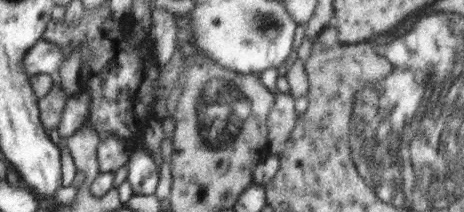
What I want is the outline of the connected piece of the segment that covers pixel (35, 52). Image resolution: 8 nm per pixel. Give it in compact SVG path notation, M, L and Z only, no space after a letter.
M38 41L23 57L23 69L28 75L49 74L56 76L56 71L63 62L63 51L55 43Z

